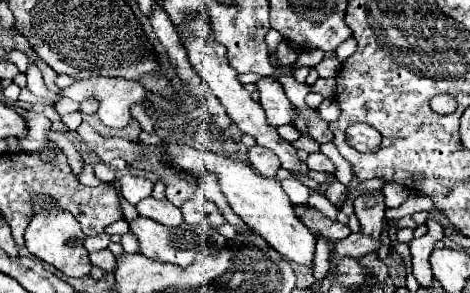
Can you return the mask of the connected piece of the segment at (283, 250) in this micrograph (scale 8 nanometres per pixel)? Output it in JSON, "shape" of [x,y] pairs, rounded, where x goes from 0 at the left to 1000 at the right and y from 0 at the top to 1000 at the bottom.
{"shape":[[[370,491],[370,498],[353,498],[357,519],[357,553],[366,567],[379,567],[404,594],[430,594],[438,580],[464,594],[468,608],[468,642],[477,655],[477,669],[485,676],[489,710],[540,785],[549,792],[557,812],[566,812],[566,826],[596,860],[600,874],[617,881],[621,894],[634,894],[643,908],[660,908],[668,894],[668,853],[672,853],[672,805],[643,765],[643,751],[626,730],[626,710],[609,669],[609,655],[600,648],[596,621],[583,608],[562,601],[545,601],[545,587],[519,560],[519,553],[502,553],[494,539],[481,532],[464,532],[455,519],[421,519],[413,498],[396,498],[396,491]]]}

